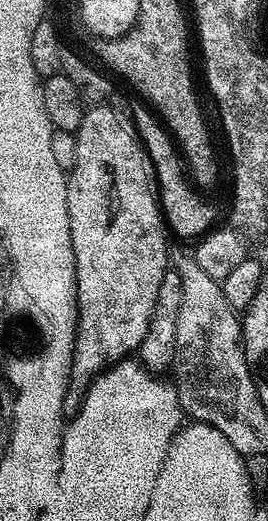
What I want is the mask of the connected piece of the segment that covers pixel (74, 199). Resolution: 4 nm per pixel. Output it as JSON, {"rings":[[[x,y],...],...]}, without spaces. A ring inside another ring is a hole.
{"rings":[[[93,104],[88,107],[83,116],[83,120],[77,129],[77,147],[79,156],[75,158],[75,168],[68,171],[67,189],[64,191],[67,196],[67,216],[69,217],[69,244],[71,256],[75,260],[77,269],[77,339],[73,345],[73,363],[71,364],[71,376],[69,377],[69,387],[63,400],[63,412],[66,419],[73,420],[81,413],[81,402],[85,399],[85,393],[89,385],[96,378],[108,370],[114,362],[128,359],[129,354],[138,349],[147,336],[147,324],[153,315],[155,308],[155,296],[159,296],[159,284],[163,284],[163,276],[167,267],[170,265],[169,252],[171,243],[165,239],[167,227],[161,212],[161,200],[157,193],[157,180],[153,177],[153,165],[145,152],[145,146],[141,138],[137,135],[137,129],[133,127],[132,117],[128,113],[120,114],[117,110],[112,110],[109,104]]]}

